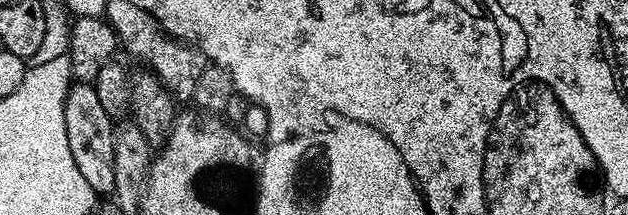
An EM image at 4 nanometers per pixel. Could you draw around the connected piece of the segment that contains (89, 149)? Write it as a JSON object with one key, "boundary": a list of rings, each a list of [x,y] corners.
{"boundary":[[[75,83],[67,92],[65,99],[65,131],[69,135],[69,151],[73,155],[73,163],[85,175],[85,183],[93,187],[97,195],[114,194],[115,180],[113,179],[113,147],[115,146],[115,130],[113,119],[101,107],[101,99],[97,99],[94,84]]]}

